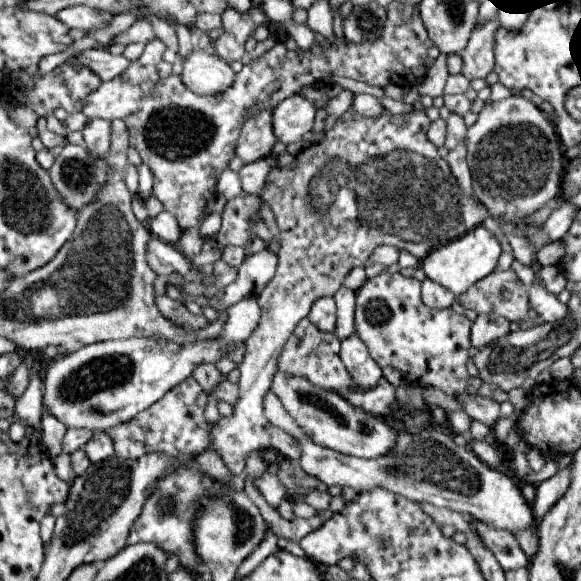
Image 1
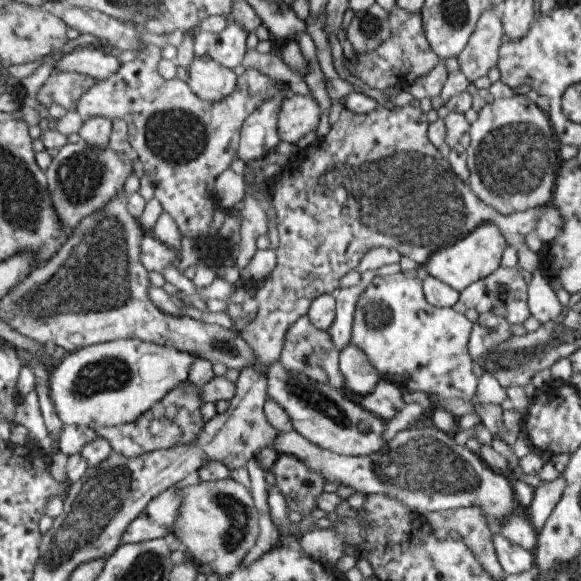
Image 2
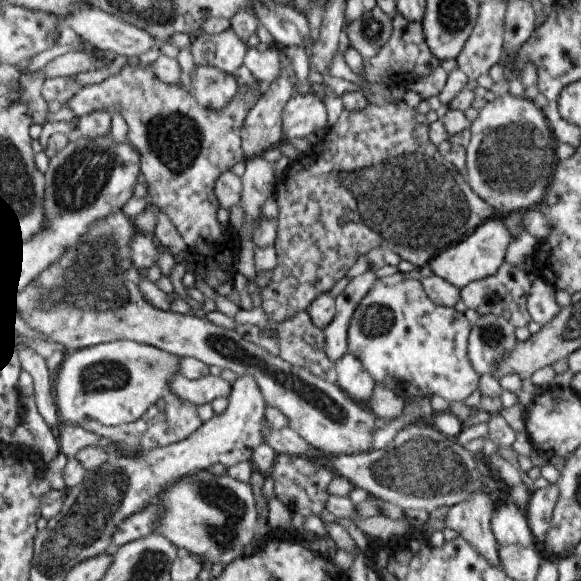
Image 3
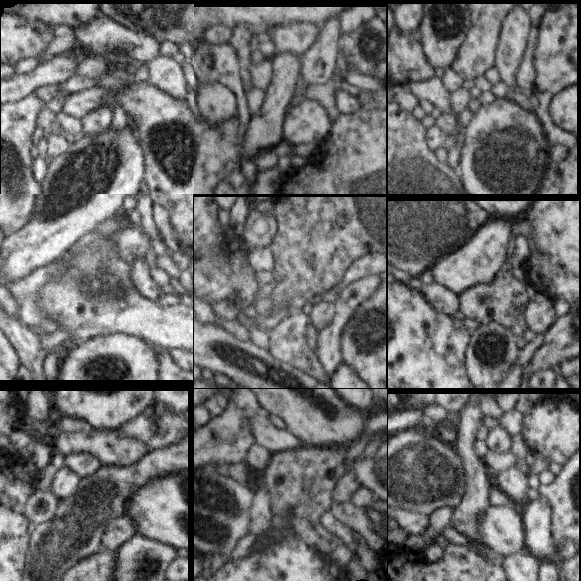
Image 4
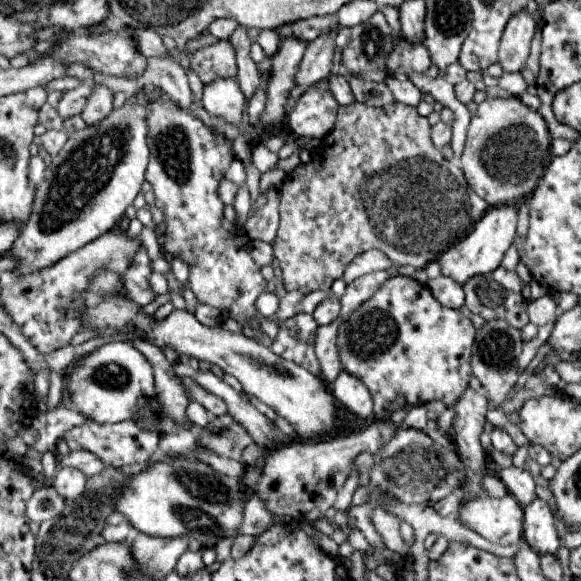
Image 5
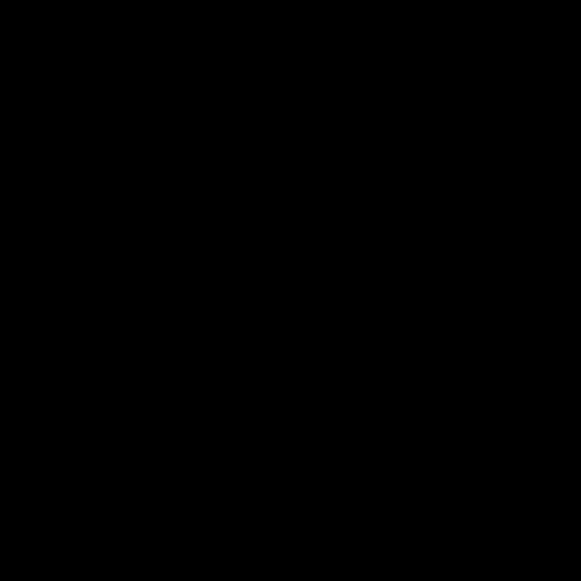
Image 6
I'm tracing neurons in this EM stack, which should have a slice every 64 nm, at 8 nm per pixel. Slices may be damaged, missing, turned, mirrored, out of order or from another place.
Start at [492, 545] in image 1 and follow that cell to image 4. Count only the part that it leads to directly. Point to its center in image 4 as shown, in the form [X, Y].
[521, 568]

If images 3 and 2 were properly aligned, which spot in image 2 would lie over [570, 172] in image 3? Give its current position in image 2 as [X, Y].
[570, 172]

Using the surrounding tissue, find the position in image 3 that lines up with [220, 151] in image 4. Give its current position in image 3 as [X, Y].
[221, 144]

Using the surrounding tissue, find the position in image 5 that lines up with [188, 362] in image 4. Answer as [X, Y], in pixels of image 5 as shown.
[190, 369]

